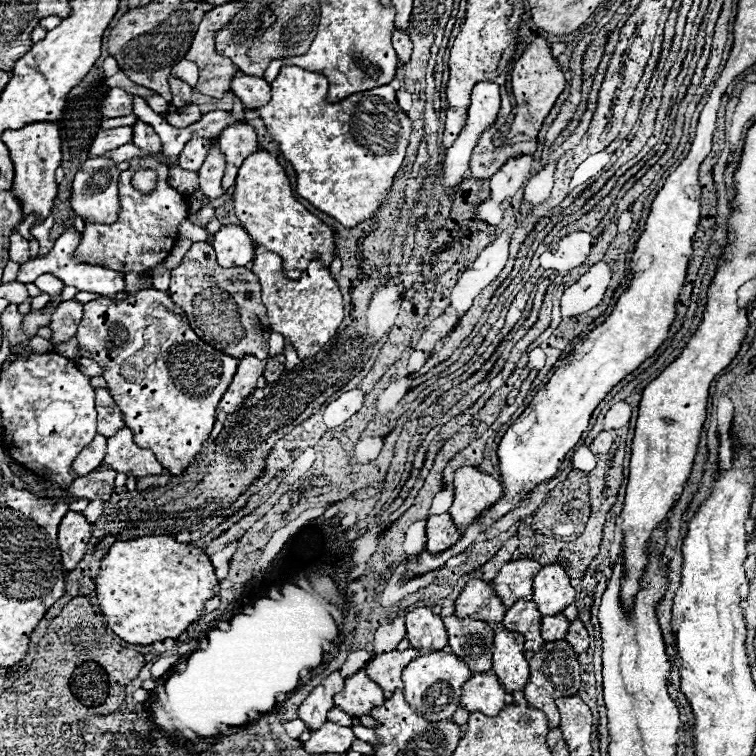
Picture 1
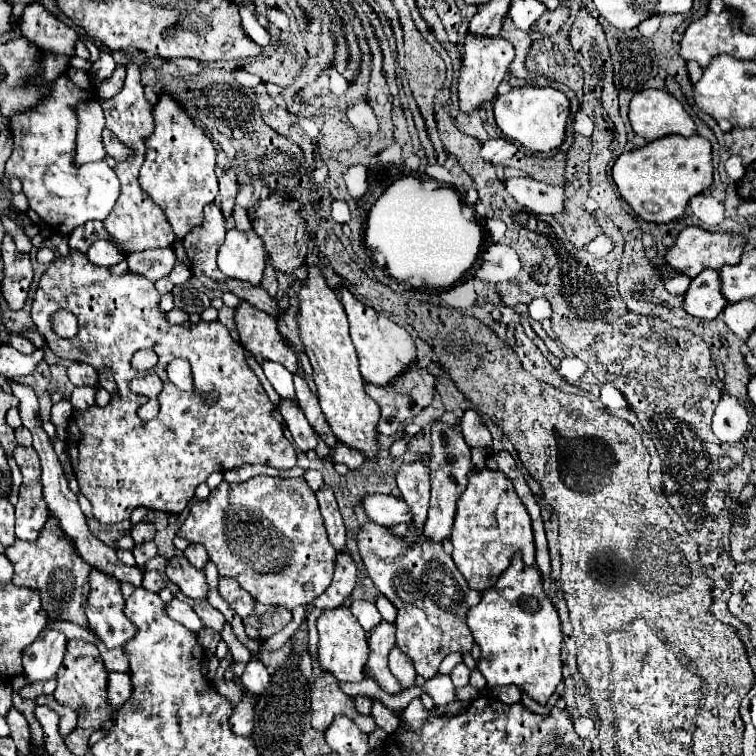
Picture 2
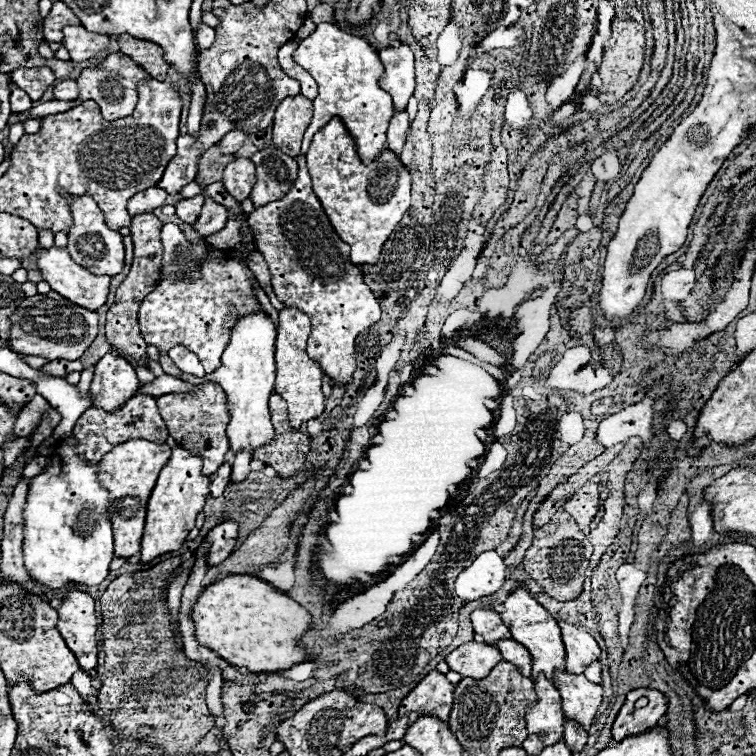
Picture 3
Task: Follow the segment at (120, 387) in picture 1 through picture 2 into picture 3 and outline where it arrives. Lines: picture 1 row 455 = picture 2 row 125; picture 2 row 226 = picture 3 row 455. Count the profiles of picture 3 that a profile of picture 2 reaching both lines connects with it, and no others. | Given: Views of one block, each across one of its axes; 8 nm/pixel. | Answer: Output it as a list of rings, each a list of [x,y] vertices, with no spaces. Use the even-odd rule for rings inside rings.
[[[182,446],[172,448],[172,458],[162,468],[148,502],[148,514],[140,550],[142,562],[150,562],[166,552],[174,552],[186,542],[186,536],[194,528],[196,516],[202,512],[202,506],[210,494],[210,478],[202,476],[200,470],[202,460],[198,456],[192,456]]]

